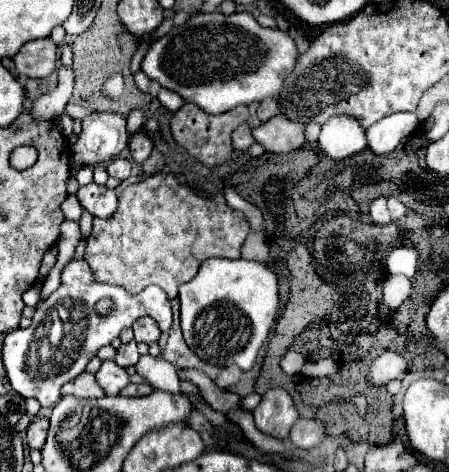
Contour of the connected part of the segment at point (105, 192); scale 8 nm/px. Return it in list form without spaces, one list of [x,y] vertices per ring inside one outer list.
[[[95,182],[81,186],[77,198],[85,210],[89,210],[97,218],[109,218],[117,210],[117,194],[107,186],[99,186]]]

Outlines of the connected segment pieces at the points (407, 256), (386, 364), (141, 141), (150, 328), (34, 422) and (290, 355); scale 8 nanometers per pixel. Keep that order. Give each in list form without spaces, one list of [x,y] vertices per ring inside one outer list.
[[[409,246],[393,248],[385,258],[387,274],[403,274],[411,278],[417,272],[417,252]]]
[[[385,350],[371,366],[369,380],[373,384],[387,384],[393,378],[403,378],[407,374],[407,362],[393,350]]]
[[[135,132],[129,140],[129,150],[131,150],[131,158],[137,162],[137,164],[143,164],[149,154],[151,154],[151,148],[153,148],[153,142],[149,136],[141,134],[141,132]]]
[[[149,316],[137,320],[133,324],[133,332],[135,332],[135,342],[145,342],[145,344],[159,342],[159,336],[161,336],[161,330],[157,328],[155,320]]]
[[[31,418],[31,424],[27,428],[27,444],[29,448],[35,448],[35,450],[41,450],[43,444],[45,444],[45,438],[47,438],[47,430],[49,430],[49,420],[47,418]]]
[[[289,350],[283,358],[281,358],[281,368],[283,368],[283,372],[288,375],[301,374],[301,368],[305,366],[305,358],[299,354],[299,352],[295,352],[295,350]]]

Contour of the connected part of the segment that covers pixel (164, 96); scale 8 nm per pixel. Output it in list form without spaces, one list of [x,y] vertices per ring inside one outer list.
[[[161,88],[161,92],[158,93],[157,98],[167,110],[177,110],[181,108],[183,104],[183,99],[176,93],[166,88]]]

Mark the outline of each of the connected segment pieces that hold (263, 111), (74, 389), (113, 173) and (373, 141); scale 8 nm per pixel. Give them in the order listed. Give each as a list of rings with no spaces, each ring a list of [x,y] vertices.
[[[263,100],[261,104],[259,104],[259,110],[257,110],[257,116],[259,116],[259,120],[261,122],[267,122],[271,116],[275,116],[275,114],[279,114],[281,110],[279,110],[279,102],[277,100]]]
[[[83,372],[79,374],[75,380],[63,384],[61,388],[61,394],[69,394],[69,396],[75,396],[75,398],[103,398],[103,390],[97,386],[95,382],[95,376],[89,374],[89,372]]]
[[[117,158],[113,160],[109,166],[107,166],[107,172],[111,178],[117,178],[117,180],[127,180],[129,178],[129,172],[131,172],[131,162],[127,158]]]
[[[401,112],[383,118],[367,128],[369,148],[375,154],[387,154],[395,146],[399,146],[399,142],[409,138],[417,130],[417,126],[419,126],[419,118],[415,112]]]

